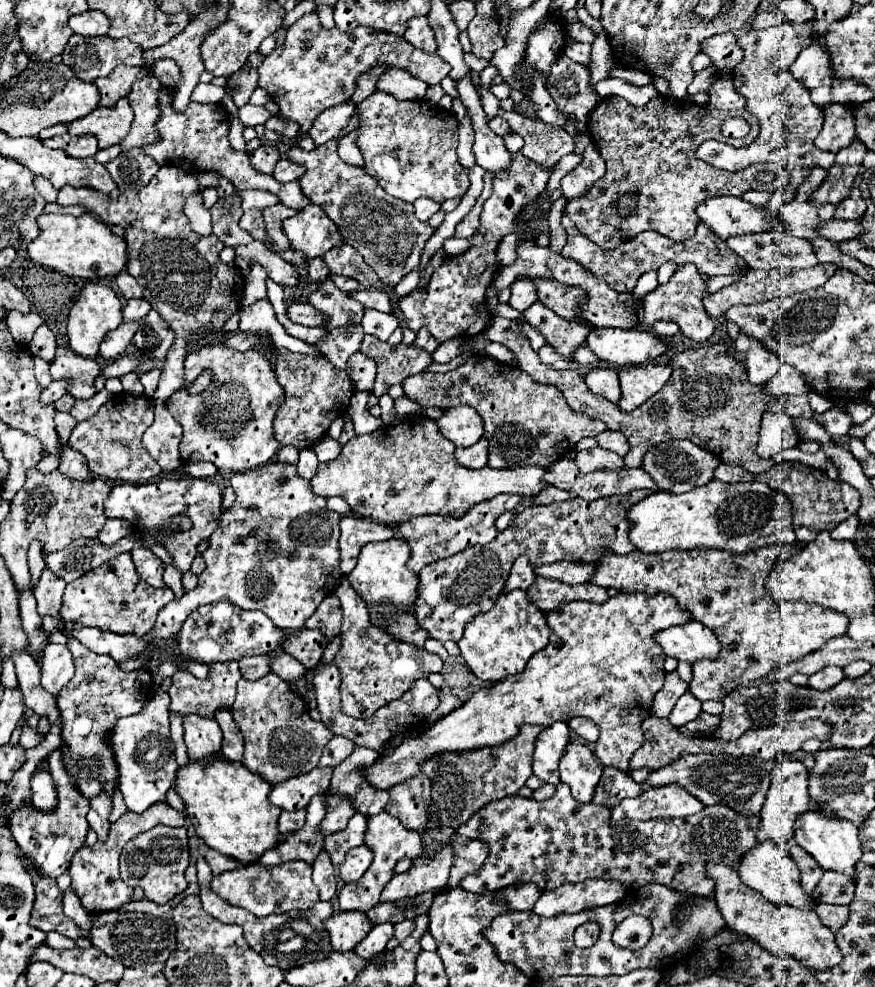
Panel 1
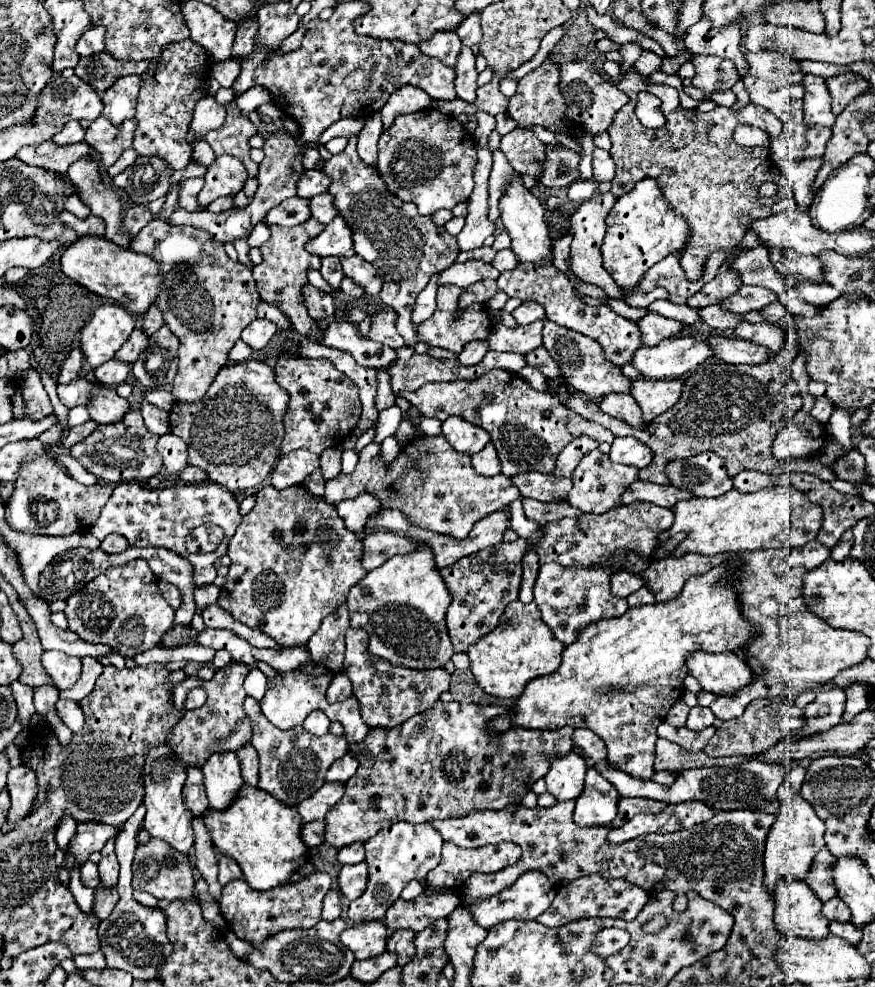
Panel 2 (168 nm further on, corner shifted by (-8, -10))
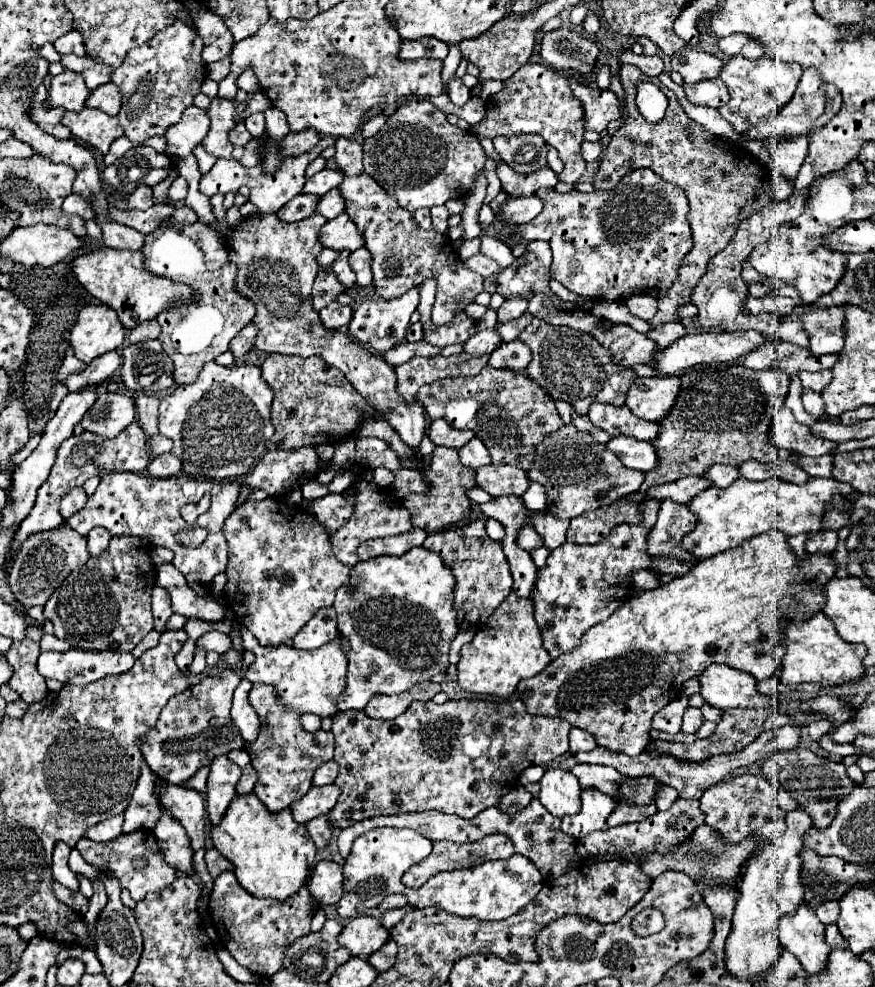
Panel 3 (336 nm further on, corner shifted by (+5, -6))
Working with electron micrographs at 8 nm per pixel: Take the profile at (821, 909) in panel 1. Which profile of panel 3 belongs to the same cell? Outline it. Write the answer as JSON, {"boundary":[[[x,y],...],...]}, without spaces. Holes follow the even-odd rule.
{"boundary":[[[829,924],[829,926],[825,928],[825,940],[827,940],[829,946],[843,946],[843,948],[847,948],[845,936],[841,936],[841,932],[837,930],[835,924]]]}

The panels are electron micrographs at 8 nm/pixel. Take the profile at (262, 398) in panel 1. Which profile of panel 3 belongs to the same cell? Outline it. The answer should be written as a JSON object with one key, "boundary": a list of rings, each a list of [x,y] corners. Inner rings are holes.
{"boundary":[[[209,362],[193,384],[177,386],[161,400],[159,434],[173,440],[171,454],[183,462],[185,476],[231,482],[249,474],[265,454],[265,444],[273,436],[269,420],[271,402],[273,390],[261,378],[257,366],[225,368]]]}

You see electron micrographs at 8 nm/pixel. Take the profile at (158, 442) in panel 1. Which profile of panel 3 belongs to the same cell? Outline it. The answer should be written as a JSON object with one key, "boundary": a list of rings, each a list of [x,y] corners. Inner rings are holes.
{"boundary":[[[151,436],[149,438],[149,448],[151,448],[151,452],[155,456],[167,454],[171,450],[171,446],[173,446],[173,442],[169,438],[165,438],[165,436]]]}

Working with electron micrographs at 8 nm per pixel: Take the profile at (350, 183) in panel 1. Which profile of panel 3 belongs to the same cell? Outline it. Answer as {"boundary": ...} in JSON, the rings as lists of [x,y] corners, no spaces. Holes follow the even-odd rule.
{"boundary":[[[337,138],[335,150],[335,164],[343,174],[339,192],[345,198],[345,212],[365,236],[363,246],[371,254],[375,294],[385,300],[399,298],[409,288],[421,284],[425,278],[435,278],[437,293],[431,317],[437,326],[449,324],[459,312],[465,310],[467,304],[475,302],[479,292],[483,292],[483,278],[475,272],[469,272],[467,268],[461,268],[461,260],[457,258],[447,234],[433,230],[429,210],[409,212],[401,208],[393,196],[389,196],[377,182],[373,182],[373,178],[369,178],[369,174],[365,174],[359,142],[351,138]]]}

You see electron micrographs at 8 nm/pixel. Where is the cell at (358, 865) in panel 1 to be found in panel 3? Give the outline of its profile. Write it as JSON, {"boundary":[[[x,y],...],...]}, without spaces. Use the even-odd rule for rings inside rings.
{"boundary":[[[321,860],[313,870],[309,890],[315,896],[315,908],[321,904],[337,904],[343,894],[343,866],[333,860]]]}

